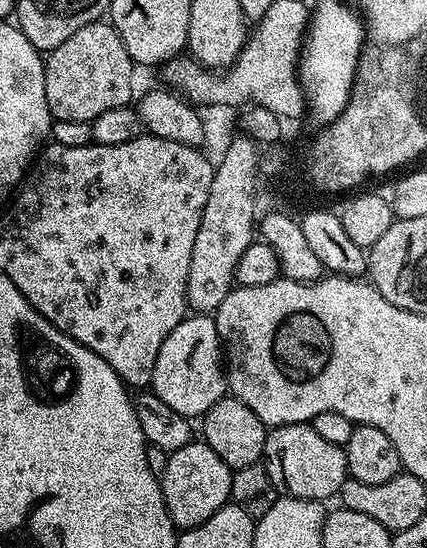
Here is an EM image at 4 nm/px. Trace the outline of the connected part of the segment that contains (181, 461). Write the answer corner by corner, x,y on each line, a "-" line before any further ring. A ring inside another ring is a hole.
203,440
191,441
168,455
166,470
160,474
159,481
167,512
178,531
190,530
203,524
203,520
211,520
211,516
230,501
232,479
233,471

